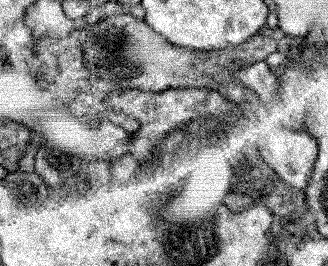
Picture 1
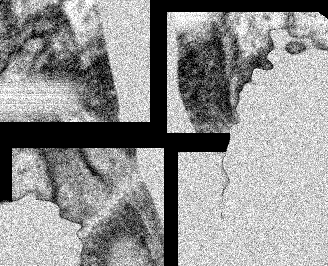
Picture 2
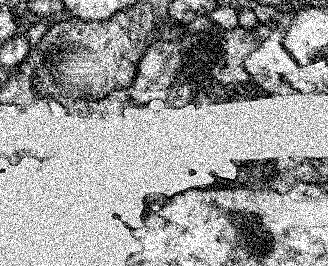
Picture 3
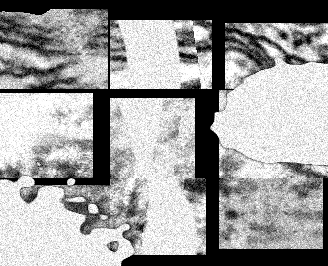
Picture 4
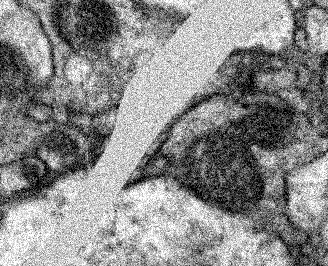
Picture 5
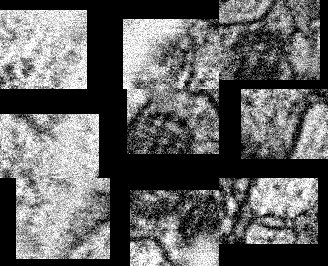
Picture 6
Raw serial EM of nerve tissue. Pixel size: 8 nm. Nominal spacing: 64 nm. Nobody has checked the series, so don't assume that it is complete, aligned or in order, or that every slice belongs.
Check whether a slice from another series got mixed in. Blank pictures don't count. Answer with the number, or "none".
4

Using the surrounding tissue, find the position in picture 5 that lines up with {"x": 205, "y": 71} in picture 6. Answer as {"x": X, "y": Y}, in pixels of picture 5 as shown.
{"x": 78, "y": 99}

